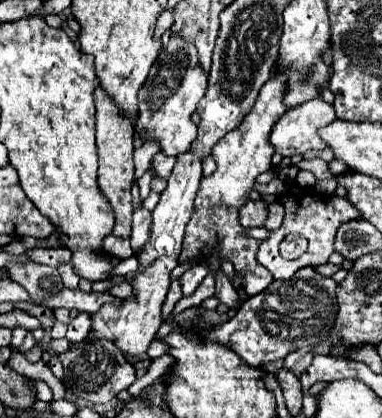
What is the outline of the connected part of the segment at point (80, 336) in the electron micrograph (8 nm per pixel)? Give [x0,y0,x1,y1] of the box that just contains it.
[66,312,92,344]

